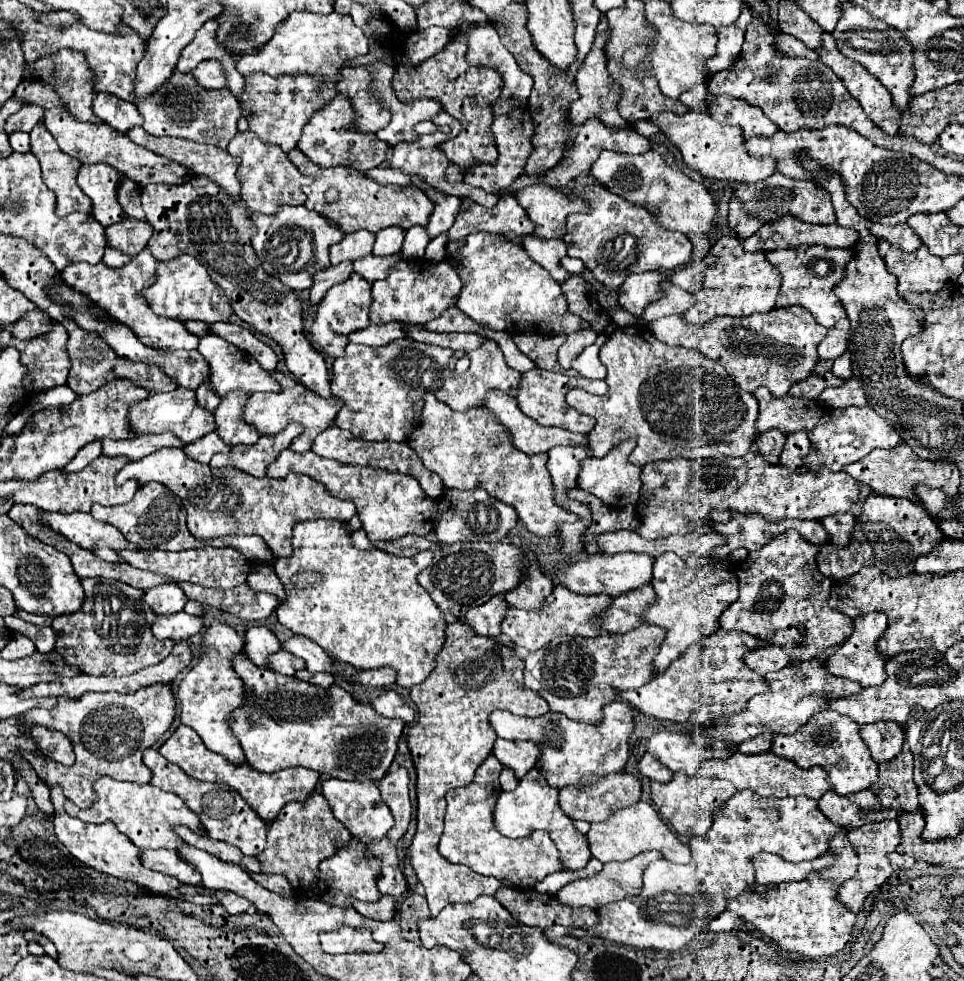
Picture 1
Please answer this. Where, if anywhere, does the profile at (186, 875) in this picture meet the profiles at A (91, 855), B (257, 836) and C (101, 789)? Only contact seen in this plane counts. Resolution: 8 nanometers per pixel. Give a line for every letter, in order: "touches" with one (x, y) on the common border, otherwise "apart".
A: touches (157, 870)
B: apart
C: touches (158, 847)

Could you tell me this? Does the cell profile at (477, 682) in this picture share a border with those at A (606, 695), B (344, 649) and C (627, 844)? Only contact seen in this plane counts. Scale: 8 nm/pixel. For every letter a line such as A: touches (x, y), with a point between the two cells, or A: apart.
A: touches (533, 690)
B: touches (434, 658)
C: apart

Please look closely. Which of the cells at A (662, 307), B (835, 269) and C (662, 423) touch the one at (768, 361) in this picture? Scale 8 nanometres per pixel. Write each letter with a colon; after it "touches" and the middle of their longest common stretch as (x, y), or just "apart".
A: touches (664, 317)
B: touches (807, 310)
C: touches (704, 355)

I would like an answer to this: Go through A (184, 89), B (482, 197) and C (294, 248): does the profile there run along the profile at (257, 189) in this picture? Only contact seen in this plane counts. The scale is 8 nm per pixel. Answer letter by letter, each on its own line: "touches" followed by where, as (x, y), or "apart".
A: touches (231, 139)
B: apart
C: touches (277, 209)

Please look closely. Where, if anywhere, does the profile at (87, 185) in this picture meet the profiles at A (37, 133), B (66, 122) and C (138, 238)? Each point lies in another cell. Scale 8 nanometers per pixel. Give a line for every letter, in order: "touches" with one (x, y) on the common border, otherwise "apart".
A: touches (82, 189)
B: touches (104, 163)
C: touches (115, 223)

